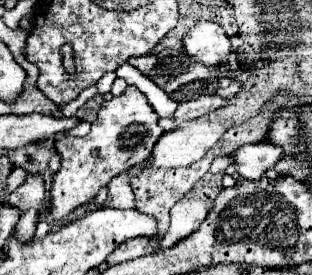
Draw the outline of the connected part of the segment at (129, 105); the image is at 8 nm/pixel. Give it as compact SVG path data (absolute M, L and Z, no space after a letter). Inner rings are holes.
M128 86L122 96L102 102L98 118L92 122L92 130L86 136L56 138L54 148L60 154L60 170L54 174L50 188L48 212L52 220L66 218L80 204L94 200L100 188L108 186L114 176L148 160L162 132L164 130L158 126L158 114L148 104L146 96L136 86Z

